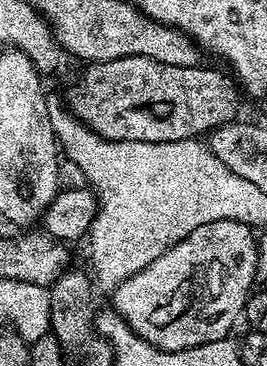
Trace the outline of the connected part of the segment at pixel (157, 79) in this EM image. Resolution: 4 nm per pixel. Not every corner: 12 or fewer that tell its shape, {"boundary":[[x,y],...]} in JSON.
{"boundary":[[150,56],[84,65],[67,107],[108,140],[238,119],[232,75]]}

